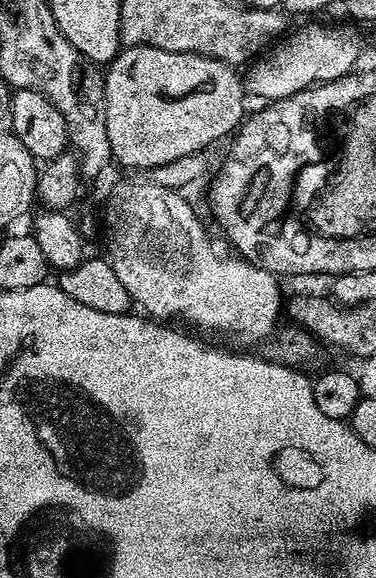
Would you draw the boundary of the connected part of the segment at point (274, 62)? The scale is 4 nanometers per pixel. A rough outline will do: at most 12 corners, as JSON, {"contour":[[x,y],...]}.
{"contour":[[304,25],[243,70],[264,103],[349,76],[360,37]]}

